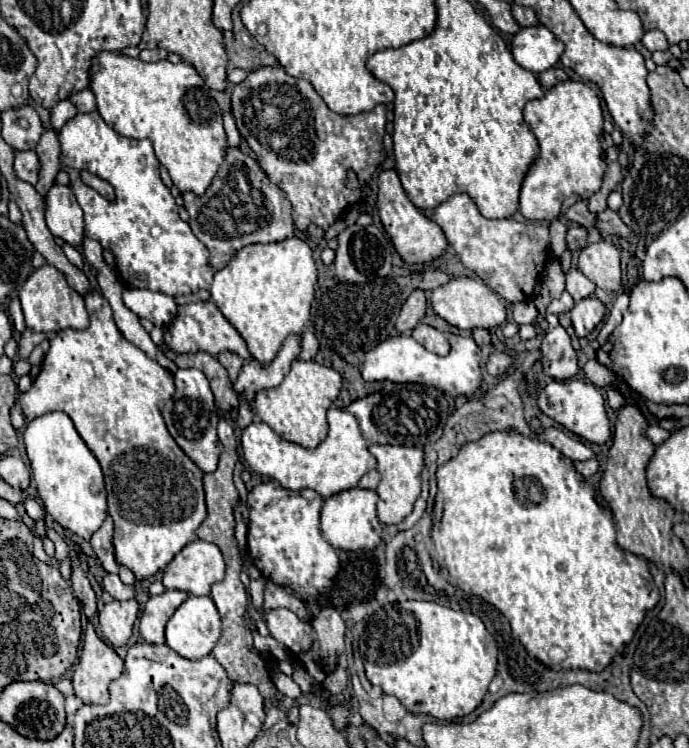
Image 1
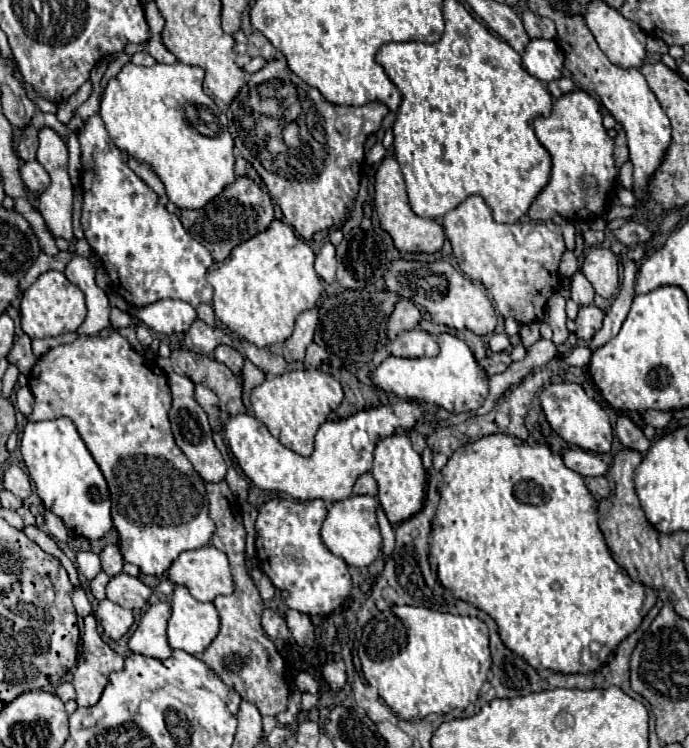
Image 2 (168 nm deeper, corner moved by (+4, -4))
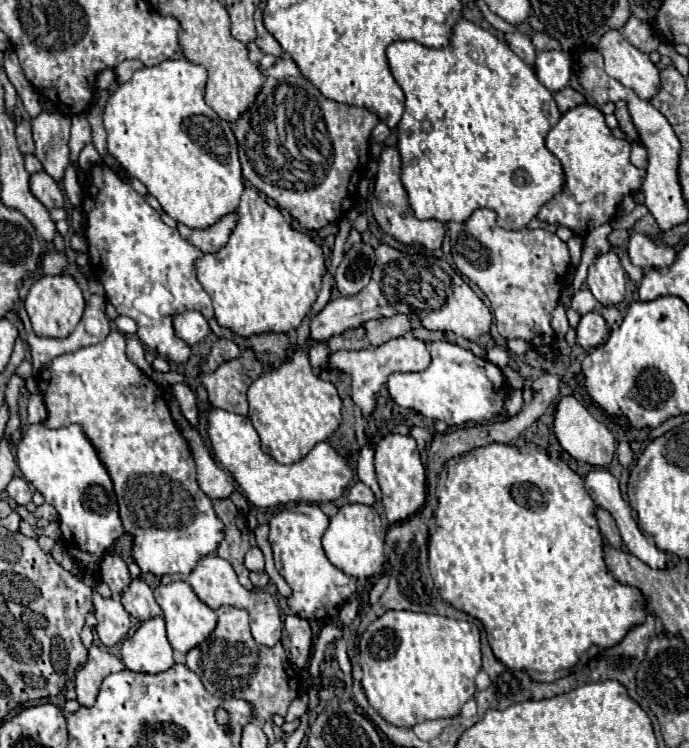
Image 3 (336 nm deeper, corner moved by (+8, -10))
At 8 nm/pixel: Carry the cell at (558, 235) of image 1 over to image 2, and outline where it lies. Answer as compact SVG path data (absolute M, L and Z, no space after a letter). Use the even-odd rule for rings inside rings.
M565 252L565 258L563 258L563 264L561 264L561 268L559 268L559 272L561 272L561 276L563 278L571 278L575 272L579 270L579 262L577 262L577 256L573 254L573 252Z

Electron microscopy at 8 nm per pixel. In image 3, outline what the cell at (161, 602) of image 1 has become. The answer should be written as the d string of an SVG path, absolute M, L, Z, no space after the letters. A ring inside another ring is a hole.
M163 616L149 618L131 638L123 642L121 660L125 668L145 674L157 674L175 664L173 648L165 636Z

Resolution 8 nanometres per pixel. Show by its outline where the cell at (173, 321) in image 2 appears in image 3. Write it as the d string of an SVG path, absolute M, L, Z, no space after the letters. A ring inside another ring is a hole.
M183 312L173 318L175 336L181 338L185 344L197 344L209 334L209 324L201 316L201 312Z

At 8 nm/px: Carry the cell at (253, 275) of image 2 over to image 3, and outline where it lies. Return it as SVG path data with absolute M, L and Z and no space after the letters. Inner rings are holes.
M245 186L239 202L239 220L229 238L229 242L217 254L205 254L195 262L197 280L213 300L215 320L219 326L229 328L239 336L255 334L287 334L297 330L303 318L309 314L317 300L321 288L321 276L325 272L325 258L321 246L317 246L309 236L291 228L277 206L271 206L255 188Z

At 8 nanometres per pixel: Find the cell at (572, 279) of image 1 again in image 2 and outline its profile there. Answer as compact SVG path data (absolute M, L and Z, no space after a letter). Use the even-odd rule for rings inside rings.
M577 272L573 278L571 278L571 298L579 304L579 306L589 306L593 304L593 296L595 296L595 290L593 286L589 284L589 280Z

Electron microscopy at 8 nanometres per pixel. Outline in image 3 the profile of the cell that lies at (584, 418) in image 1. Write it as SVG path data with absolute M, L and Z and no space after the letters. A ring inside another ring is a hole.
M563 396L557 402L553 430L555 430L555 436L557 436L559 444L563 446L563 450L567 450L575 460L587 462L587 464L597 466L597 468L607 466L613 460L613 454L615 454L615 438L613 438L613 434L609 432L609 428L603 422L595 420L589 414L589 410L581 402L577 402L573 396Z

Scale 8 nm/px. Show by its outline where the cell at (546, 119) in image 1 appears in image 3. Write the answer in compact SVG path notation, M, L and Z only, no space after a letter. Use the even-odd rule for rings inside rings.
M589 104L567 110L549 130L545 146L559 158L565 174L563 190L537 214L537 218L545 224L567 226L573 232L591 232L593 228L609 222L615 216L621 198L637 192L645 178L645 170L639 170L629 162L629 142L615 138L607 128L601 110Z

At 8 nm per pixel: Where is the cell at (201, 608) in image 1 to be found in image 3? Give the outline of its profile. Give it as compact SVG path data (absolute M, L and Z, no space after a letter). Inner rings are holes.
M177 580L177 582L167 584L167 586L159 586L155 590L155 600L163 610L163 616L165 616L165 622L167 622L167 638L169 638L169 644L175 652L187 654L189 650L199 646L213 632L213 628L217 626L215 610L211 610L207 604L203 604L195 596L191 586L183 580Z

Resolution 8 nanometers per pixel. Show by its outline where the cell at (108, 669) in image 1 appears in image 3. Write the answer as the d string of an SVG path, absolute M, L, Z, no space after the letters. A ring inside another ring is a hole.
M91 644L89 648L89 656L87 656L87 662L77 670L75 674L75 690L77 690L77 702L81 706L93 706L95 704L95 698L97 698L97 692L99 692L99 686L103 682L103 678L111 672L119 672L123 670L123 662L101 650L97 644Z

